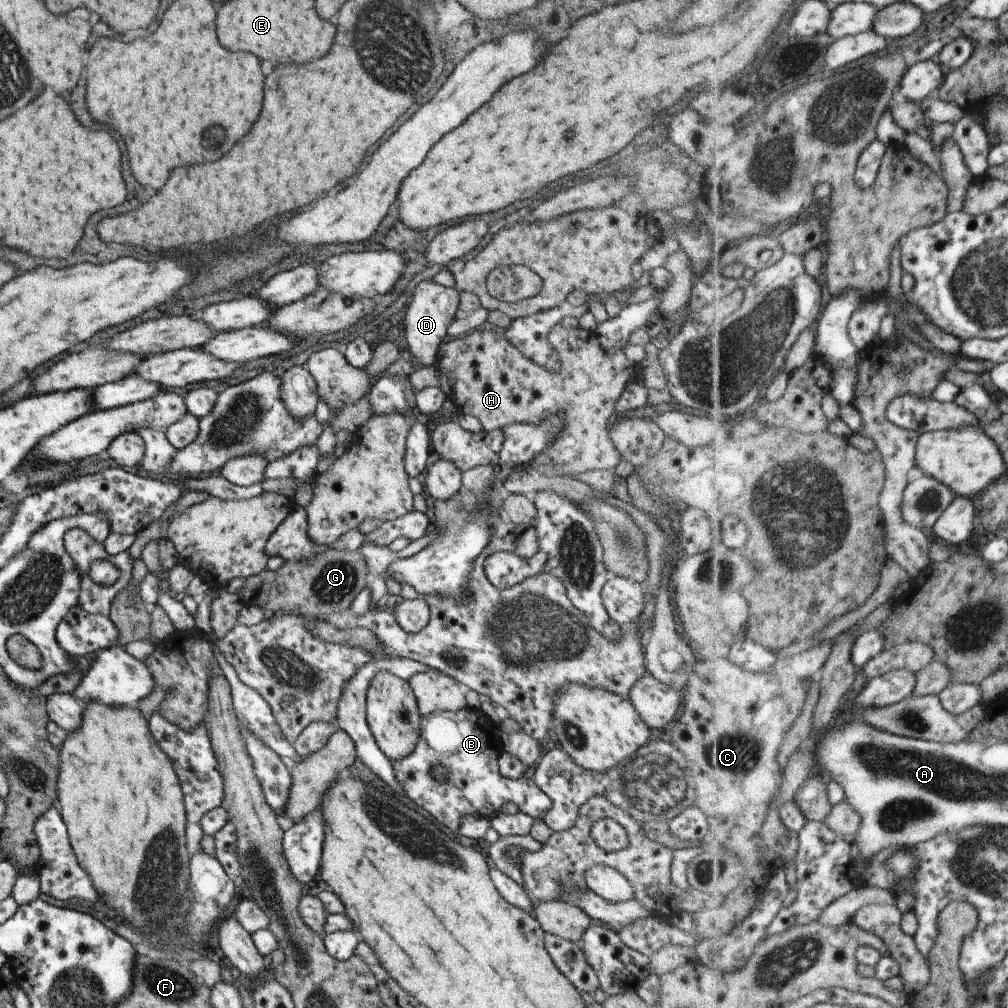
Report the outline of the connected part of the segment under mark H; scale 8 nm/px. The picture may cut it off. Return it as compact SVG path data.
M558 323L552 327L552 330L548 333L548 340L552 343L553 349L557 353L557 357L560 363L559 369L557 371L548 370L546 367L540 366L536 364L531 358L524 356L523 352L520 352L519 348L516 348L510 340L505 339L502 334L494 331L483 331L476 330L472 333L463 337L463 339L448 339L445 346L440 346L440 350L438 350L437 354L437 362L436 366L440 369L440 371L444 371L449 373L449 376L453 380L452 385L452 399L455 403L455 406L459 412L464 413L465 415L474 415L482 424L484 430L491 429L503 429L512 423L530 423L532 425L539 425L546 419L553 417L557 413L561 413L565 415L566 418L566 430L564 430L563 438L548 446L540 452L539 455L535 456L534 460L528 467L537 470L539 473L542 473L546 476L563 476L564 478L572 478L577 475L581 475L582 472L586 472L586 470L614 470L615 466L622 460L621 452L616 448L616 445L612 442L610 438L610 426L608 425L610 422L610 418L613 418L612 415L614 413L615 404L618 400L619 396L622 394L624 387L632 380L638 380L642 378L641 374L641 364L637 364L635 362L630 362L626 355L624 354L623 347L616 347L613 351L607 353L603 352L603 346L599 341L598 335L595 331L587 331L584 329L572 329L565 328L564 326Z

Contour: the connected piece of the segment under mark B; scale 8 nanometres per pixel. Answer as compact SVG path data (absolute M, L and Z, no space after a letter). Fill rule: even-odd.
M480 708L421 715L420 726L416 748L408 756L392 761L394 774L403 792L451 831L458 830L460 820L468 815L494 818L506 802L514 802L520 812L541 819L552 808L552 800L534 784L532 776L512 780L500 774L497 763L502 751L500 730ZM436 765L444 765L449 770L446 782L439 783L432 776L432 767Z

